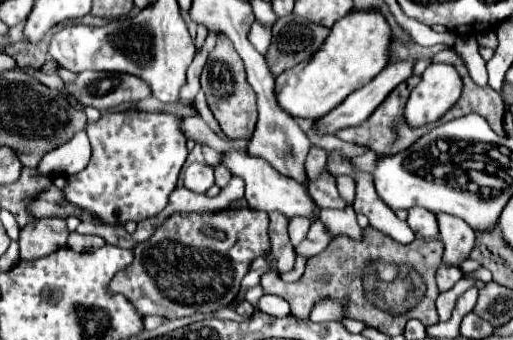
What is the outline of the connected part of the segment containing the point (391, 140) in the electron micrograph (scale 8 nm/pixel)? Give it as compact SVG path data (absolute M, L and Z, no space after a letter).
M412 76L410 80L406 80L406 84L400 84L374 112L368 120L364 120L364 124L358 124L358 126L350 126L350 128L342 128L336 132L336 136L344 142L352 142L352 144L364 144L368 146L370 150L374 150L378 156L394 156L406 148L410 148L418 138L422 138L430 128L430 126L420 126L420 128L414 128L410 124L406 124L404 120L404 106L406 106L406 100L408 100L408 94L412 92L412 88L416 86L416 76Z

